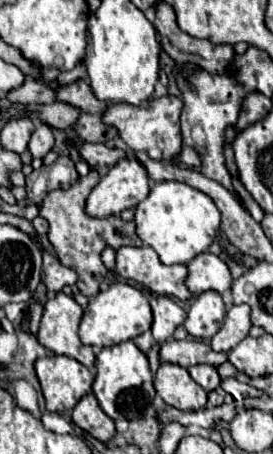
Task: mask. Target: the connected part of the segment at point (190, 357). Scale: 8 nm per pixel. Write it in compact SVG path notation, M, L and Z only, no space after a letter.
M185 339L185 341L165 341L159 347L159 361L161 363L175 363L181 367L191 367L197 363L207 363L207 365L221 365L227 361L227 353L215 353L207 343L195 341L195 339Z

